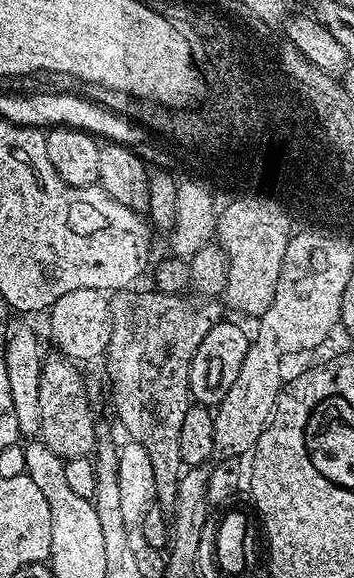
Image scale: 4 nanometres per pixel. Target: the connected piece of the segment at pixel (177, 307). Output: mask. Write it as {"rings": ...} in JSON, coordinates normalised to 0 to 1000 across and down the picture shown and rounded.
{"rings":[[[336,503],[319,514],[314,585],[297,612],[302,652],[314,657],[325,715],[336,720],[350,746],[359,747],[356,754],[367,761],[398,766],[398,773],[410,773],[410,782],[432,799],[438,867],[452,881],[483,884],[494,877],[506,827],[511,813],[520,810],[511,794],[511,732],[523,732],[523,718],[545,704],[528,670],[528,637],[540,631],[556,600],[568,600],[568,587],[579,587],[579,580],[590,580],[590,573],[616,555],[633,554],[633,529],[627,526],[619,529],[607,522],[616,519],[607,517],[540,522],[528,510],[500,507],[370,505],[381,503]]]}

